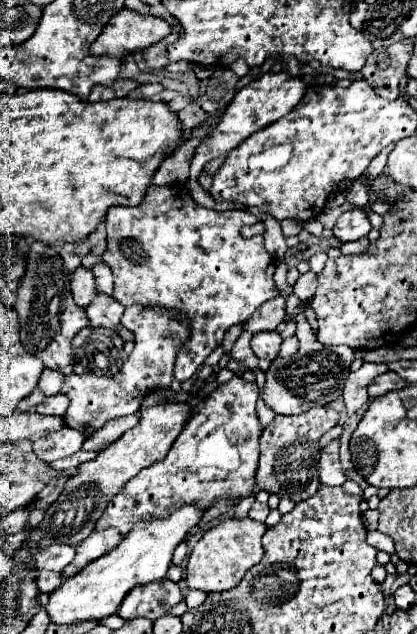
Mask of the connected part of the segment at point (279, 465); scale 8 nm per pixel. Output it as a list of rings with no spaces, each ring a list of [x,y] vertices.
[[[332,406],[312,408],[298,416],[276,416],[262,432],[260,438],[260,466],[256,472],[256,486],[280,498],[290,498],[294,504],[308,500],[320,488],[318,462],[320,438],[338,424],[340,414]]]

